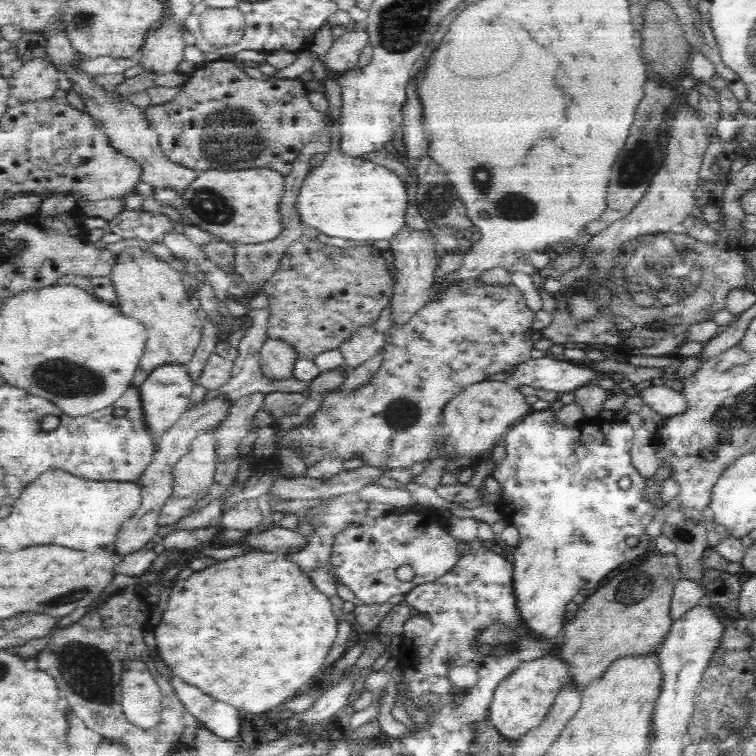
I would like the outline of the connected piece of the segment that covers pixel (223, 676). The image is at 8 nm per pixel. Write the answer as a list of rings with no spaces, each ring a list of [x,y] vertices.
[[[246,548],[244,555],[226,558],[226,560],[222,560],[222,562],[217,561],[216,564],[212,564],[212,566],[208,566],[204,570],[192,572],[192,576],[184,582],[184,588],[186,588],[184,592],[176,592],[176,585],[174,586],[174,589],[169,594],[167,600],[168,607],[163,612],[161,622],[152,627],[158,650],[160,651],[160,657],[172,671],[182,676],[182,679],[190,684],[200,686],[202,690],[212,694],[216,700],[224,700],[224,702],[236,706],[238,710],[244,708],[247,712],[259,714],[297,696],[301,690],[304,690],[312,683],[312,678],[316,672],[320,672],[320,668],[326,662],[330,648],[338,634],[338,615],[334,611],[334,606],[332,606],[328,594],[320,592],[316,588],[316,584],[312,582],[308,572],[303,570],[298,565],[298,562],[290,559],[288,554],[282,551],[274,552]]]

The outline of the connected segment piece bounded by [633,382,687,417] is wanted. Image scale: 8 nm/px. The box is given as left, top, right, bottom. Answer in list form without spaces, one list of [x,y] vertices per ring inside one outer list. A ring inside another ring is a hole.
[[[651,382],[641,384],[633,392],[639,394],[648,408],[652,408],[654,412],[662,414],[664,417],[676,414],[687,405],[685,396],[680,391],[674,390],[664,383],[660,386]]]

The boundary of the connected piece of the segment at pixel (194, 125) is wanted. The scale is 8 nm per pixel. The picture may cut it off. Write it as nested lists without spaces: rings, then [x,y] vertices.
[[[224,59],[203,62],[196,66],[191,77],[180,86],[180,92],[170,102],[151,104],[144,108],[150,126],[159,136],[159,145],[167,158],[182,167],[196,170],[221,168],[270,168],[280,175],[292,172],[292,162],[300,154],[313,132],[324,128],[326,115],[312,108],[305,88],[304,76],[277,78],[273,82],[258,80],[247,74],[246,68]]]

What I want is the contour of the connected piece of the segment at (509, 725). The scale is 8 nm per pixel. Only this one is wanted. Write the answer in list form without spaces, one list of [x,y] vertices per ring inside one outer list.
[[[558,655],[538,661],[520,664],[508,678],[504,678],[493,694],[488,722],[501,736],[520,739],[522,735],[537,729],[556,706],[556,698],[568,682],[572,667]]]

